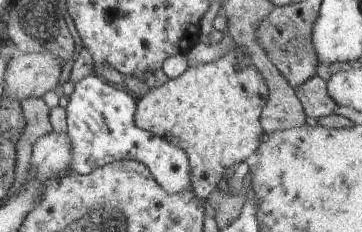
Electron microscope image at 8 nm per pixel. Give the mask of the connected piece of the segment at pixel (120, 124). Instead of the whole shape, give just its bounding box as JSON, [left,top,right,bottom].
[67,75,192,194]

